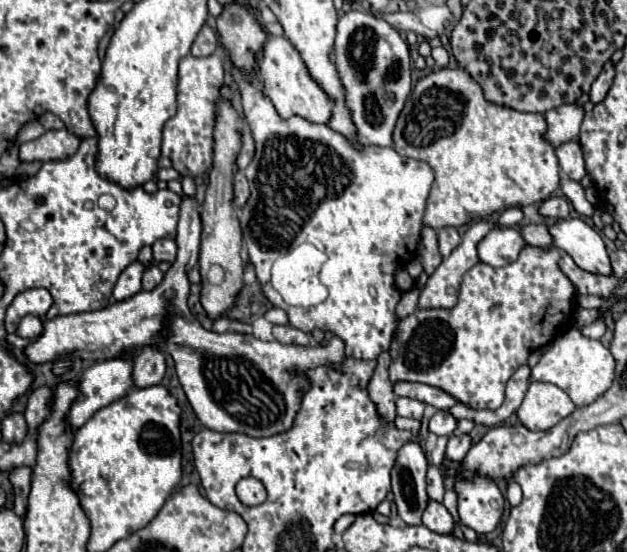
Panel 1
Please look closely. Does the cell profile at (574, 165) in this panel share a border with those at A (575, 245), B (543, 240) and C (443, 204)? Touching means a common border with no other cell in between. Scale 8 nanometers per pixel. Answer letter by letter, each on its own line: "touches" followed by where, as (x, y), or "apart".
A: apart
B: apart
C: touches (557, 162)

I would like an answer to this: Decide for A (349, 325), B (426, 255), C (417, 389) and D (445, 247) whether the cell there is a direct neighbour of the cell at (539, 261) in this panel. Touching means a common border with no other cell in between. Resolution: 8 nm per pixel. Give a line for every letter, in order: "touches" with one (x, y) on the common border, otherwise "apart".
A: touches (395, 330)
B: apart
C: touches (431, 385)
D: apart

